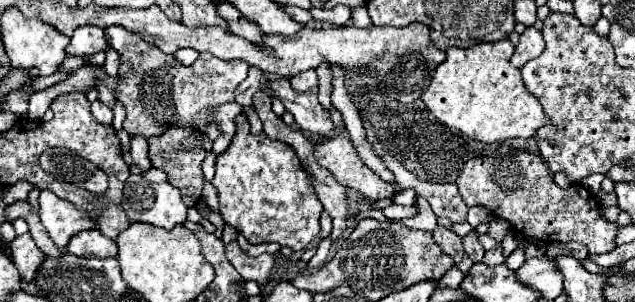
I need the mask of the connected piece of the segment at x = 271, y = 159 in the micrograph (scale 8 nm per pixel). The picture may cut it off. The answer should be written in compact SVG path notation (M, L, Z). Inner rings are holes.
M239 114L235 118L235 126L237 126L237 132L229 148L217 156L215 178L211 180L219 192L219 208L221 208L223 220L231 224L237 232L241 232L249 244L277 242L281 246L293 248L295 252L303 250L315 236L319 236L319 214L323 210L319 198L311 188L311 180L307 172L299 164L299 158L295 156L293 148L287 148L287 144L269 140L265 132L253 136L249 132L249 122L245 114Z

